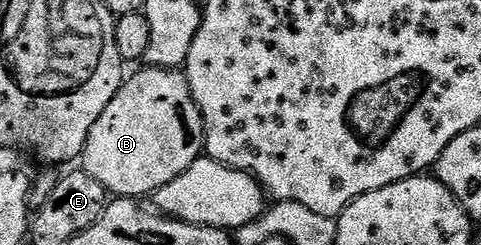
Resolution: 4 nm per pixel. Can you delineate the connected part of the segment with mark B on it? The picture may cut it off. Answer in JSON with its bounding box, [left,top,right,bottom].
[81,67,204,197]

